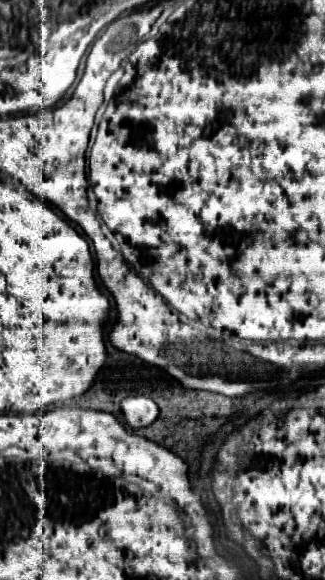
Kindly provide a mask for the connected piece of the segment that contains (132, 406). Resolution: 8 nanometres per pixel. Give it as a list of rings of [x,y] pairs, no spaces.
[[[132,395],[122,399],[120,413],[126,419],[130,429],[142,429],[156,421],[158,417],[158,405],[144,395]]]

